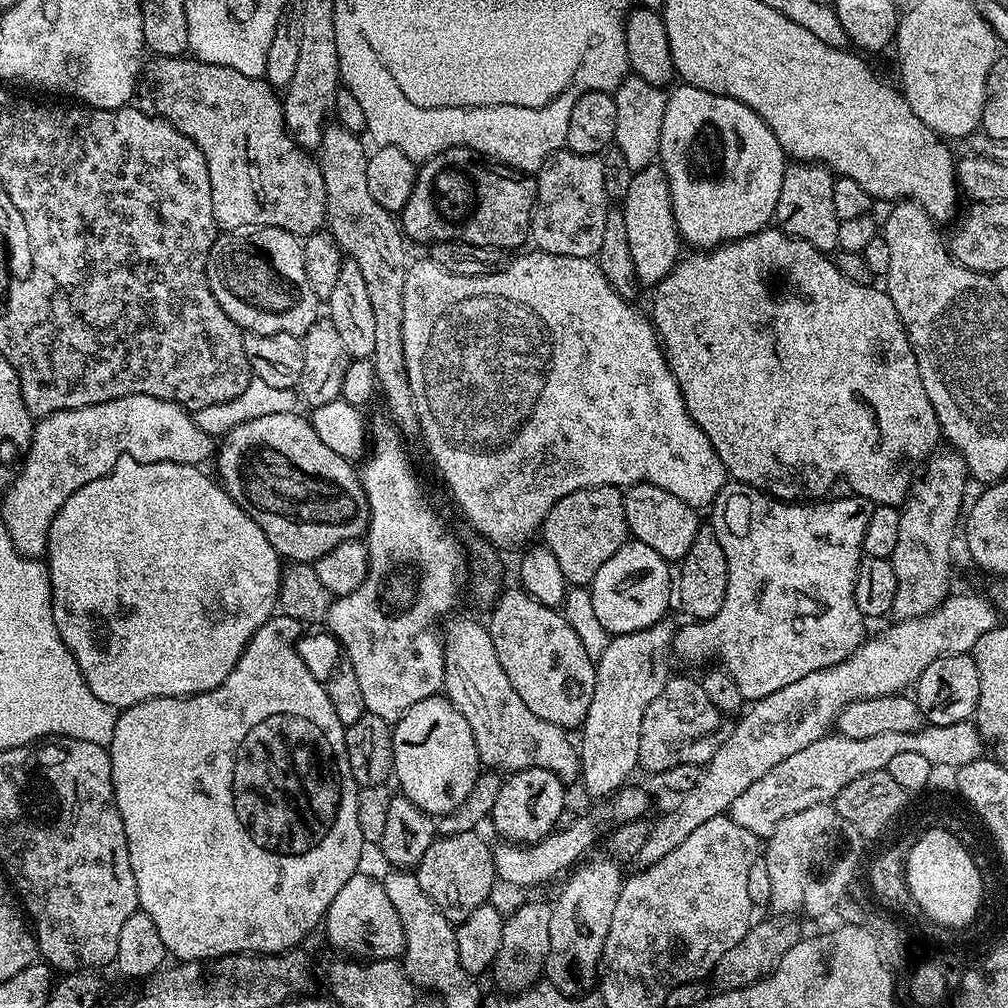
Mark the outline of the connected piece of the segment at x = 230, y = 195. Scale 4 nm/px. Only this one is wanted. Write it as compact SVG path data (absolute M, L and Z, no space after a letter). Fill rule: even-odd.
M153 55L151 59L149 64L147 61L143 65L138 77L135 95L139 107L152 116L170 121L202 150L210 174L210 202L214 202L217 229L281 228L297 238L307 238L325 227L328 218L326 182L322 182L319 159L301 148L289 132L277 89L259 76L247 76L187 55Z

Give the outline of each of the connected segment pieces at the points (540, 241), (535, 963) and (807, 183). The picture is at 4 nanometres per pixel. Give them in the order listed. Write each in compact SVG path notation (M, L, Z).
M561 150L545 160L535 173L536 205L532 207L532 221L528 223L528 236L541 252L555 256L592 258L602 246L604 215L610 201L603 188L603 166L599 155L583 156L577 152Z
M532 900L505 919L502 946L498 946L496 961L490 969L490 976L496 979L496 984L500 987L497 989L501 993L524 992L544 976L544 963L550 944L551 913L551 903L543 904L540 900Z
M792 162L785 167L782 194L774 217L775 227L794 240L810 242L819 252L832 254L838 248L838 214L834 214L834 176L823 164Z

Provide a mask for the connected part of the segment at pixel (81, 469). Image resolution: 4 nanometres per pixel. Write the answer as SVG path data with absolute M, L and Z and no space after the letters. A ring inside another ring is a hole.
M134 394L133 396L119 396L116 400L106 401L105 404L91 404L85 408L52 412L49 416L35 421L32 442L26 449L22 467L14 483L3 493L5 496L2 522L10 534L13 546L20 555L40 558L47 553L48 528L58 514L58 510L75 492L82 490L82 486L102 478L121 460L131 458L137 460L139 464L200 466L203 465L203 460L208 460L211 456L213 459L213 437L205 436L204 431L196 424L195 415L174 400L159 400L146 394Z

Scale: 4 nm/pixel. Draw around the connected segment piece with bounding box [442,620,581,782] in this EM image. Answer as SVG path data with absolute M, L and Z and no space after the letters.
M464 620L448 633L443 633L444 686L443 691L452 705L466 718L474 734L481 765L504 774L521 772L527 768L550 770L559 780L571 782L581 775L580 753L575 743L567 740L565 729L550 722L542 722L518 698L518 690L510 686L502 662L494 650L487 627Z

